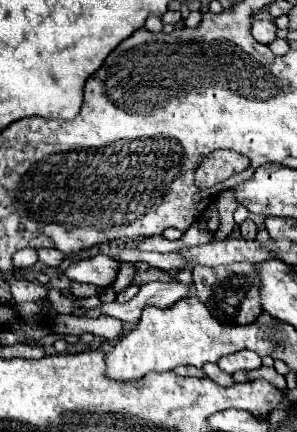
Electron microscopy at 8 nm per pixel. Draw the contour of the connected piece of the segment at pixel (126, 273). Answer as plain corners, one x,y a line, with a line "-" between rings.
125,263
120,266
119,271
116,280
112,285
116,295
130,285
133,275
136,272
136,266
130,263

